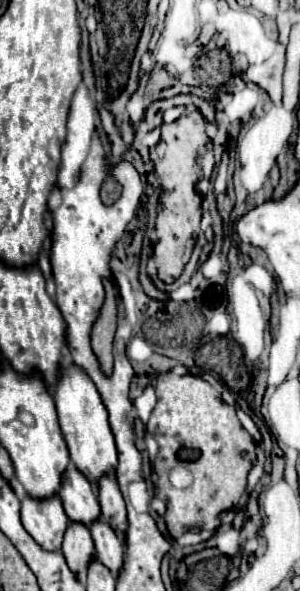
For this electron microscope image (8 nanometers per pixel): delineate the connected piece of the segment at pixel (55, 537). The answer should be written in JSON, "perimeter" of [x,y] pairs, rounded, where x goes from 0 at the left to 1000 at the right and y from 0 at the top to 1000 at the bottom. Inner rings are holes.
{"perimeter":[[[193,836],[147,846],[107,839],[73,846],[73,887],[147,931],[200,931],[227,883]]]}

